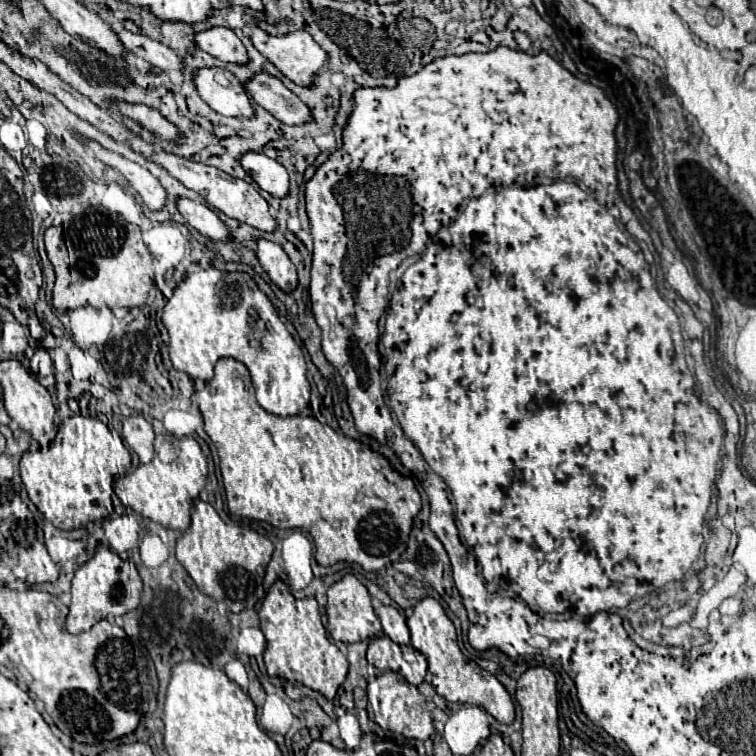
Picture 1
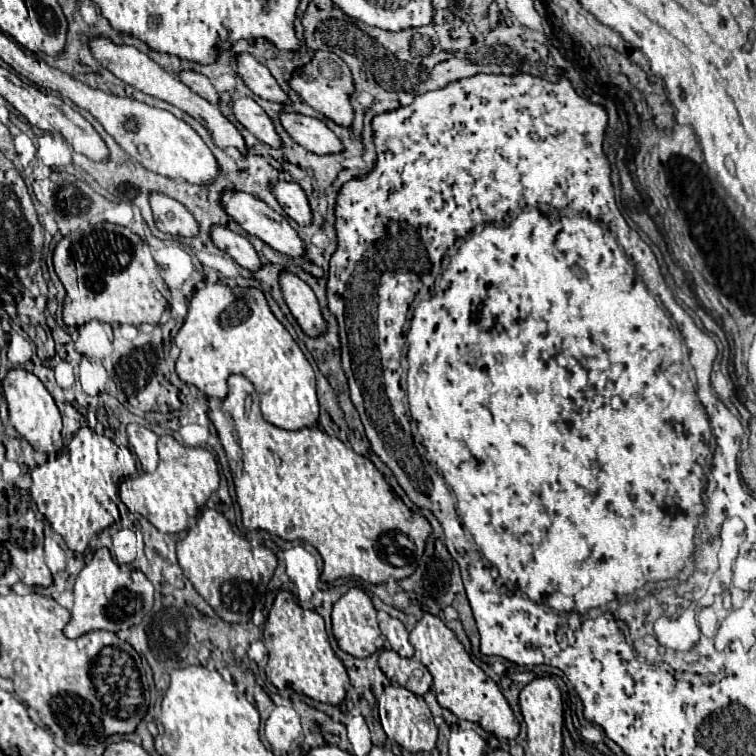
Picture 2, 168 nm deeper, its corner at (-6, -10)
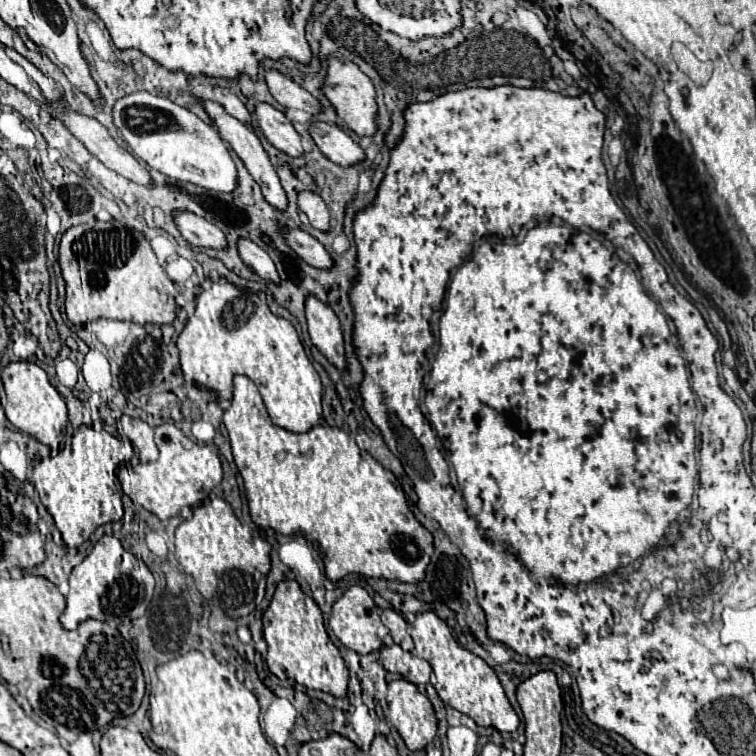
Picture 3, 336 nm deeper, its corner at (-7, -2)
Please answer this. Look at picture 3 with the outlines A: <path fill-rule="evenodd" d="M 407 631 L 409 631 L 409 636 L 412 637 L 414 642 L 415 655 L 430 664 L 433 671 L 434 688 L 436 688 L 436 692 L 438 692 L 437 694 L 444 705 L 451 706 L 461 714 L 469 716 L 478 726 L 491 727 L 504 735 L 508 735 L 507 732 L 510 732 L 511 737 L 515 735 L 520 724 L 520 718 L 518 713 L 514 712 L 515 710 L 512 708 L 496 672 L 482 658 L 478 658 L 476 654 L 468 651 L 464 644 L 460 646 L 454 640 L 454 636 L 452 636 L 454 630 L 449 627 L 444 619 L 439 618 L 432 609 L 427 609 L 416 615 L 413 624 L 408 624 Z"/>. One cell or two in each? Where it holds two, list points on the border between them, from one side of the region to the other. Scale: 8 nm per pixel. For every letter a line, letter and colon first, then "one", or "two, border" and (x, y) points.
A: one

